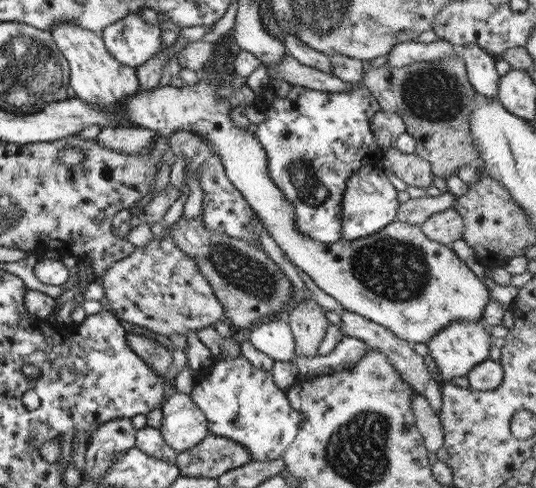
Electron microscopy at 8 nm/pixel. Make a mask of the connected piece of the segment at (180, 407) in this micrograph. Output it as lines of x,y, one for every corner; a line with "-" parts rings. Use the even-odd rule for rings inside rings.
179,391
173,392
160,405
162,417
158,431
165,444
176,453
195,446
205,435
209,434
204,414
192,403
188,394

